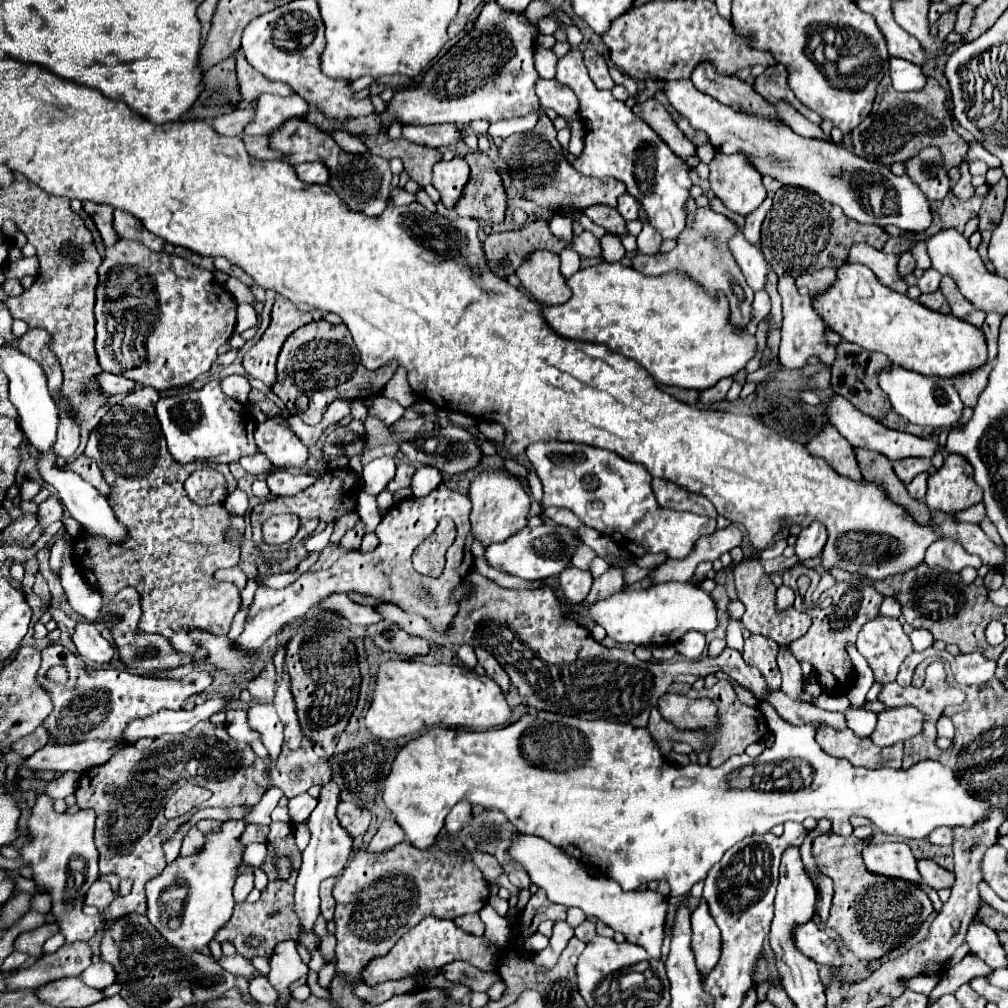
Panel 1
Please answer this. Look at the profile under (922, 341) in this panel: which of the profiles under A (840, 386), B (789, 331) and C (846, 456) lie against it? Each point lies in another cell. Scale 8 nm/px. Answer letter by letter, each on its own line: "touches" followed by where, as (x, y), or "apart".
A: touches (868, 350)
B: touches (818, 313)
C: apart

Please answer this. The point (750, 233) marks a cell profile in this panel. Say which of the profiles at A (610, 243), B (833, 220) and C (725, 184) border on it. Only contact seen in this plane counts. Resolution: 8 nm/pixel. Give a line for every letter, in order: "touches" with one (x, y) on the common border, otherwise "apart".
A: apart
B: touches (763, 221)
C: touches (756, 208)

